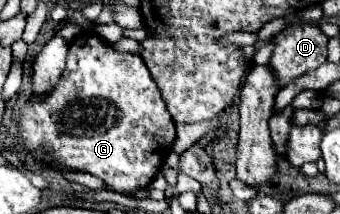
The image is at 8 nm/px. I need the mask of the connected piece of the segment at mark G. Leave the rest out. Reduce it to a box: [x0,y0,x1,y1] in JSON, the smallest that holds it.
[17,31,175,193]

